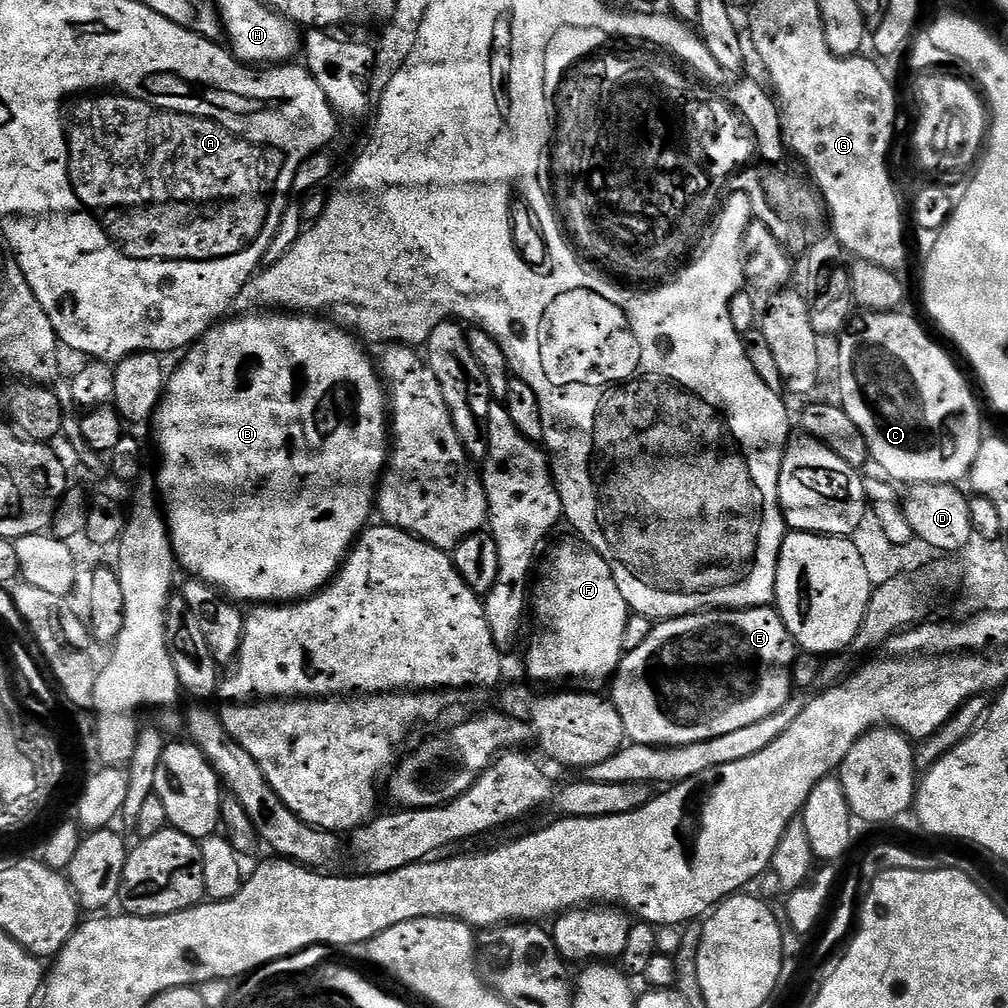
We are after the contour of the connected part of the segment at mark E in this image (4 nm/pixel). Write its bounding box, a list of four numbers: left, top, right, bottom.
[610,607,797,746]

